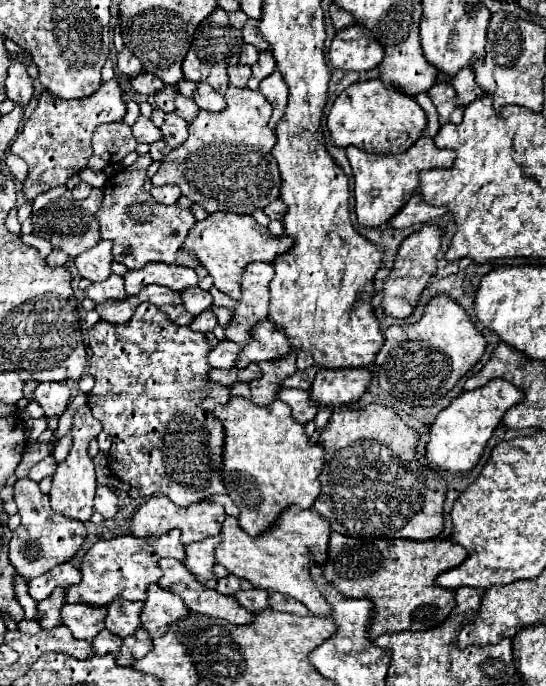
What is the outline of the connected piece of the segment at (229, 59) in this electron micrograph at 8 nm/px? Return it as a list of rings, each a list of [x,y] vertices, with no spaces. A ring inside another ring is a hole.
[[[216,9],[216,13],[212,13],[206,21],[200,23],[200,27],[194,33],[194,41],[190,45],[190,51],[182,63],[182,71],[184,71],[184,79],[200,83],[200,81],[208,81],[218,93],[224,93],[228,89],[228,73],[226,69],[230,65],[236,65],[240,61],[240,53],[242,53],[244,41],[242,41],[242,33],[234,27],[230,27],[228,21],[228,13],[224,9]]]

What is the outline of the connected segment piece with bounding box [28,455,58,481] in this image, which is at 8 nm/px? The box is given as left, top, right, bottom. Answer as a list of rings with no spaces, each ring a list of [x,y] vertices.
[[[48,455],[46,459],[42,459],[40,463],[36,463],[36,465],[30,469],[30,475],[28,475],[28,477],[30,477],[32,481],[42,481],[44,477],[50,477],[50,475],[54,475],[56,467],[58,467],[56,459],[54,459],[52,455]]]

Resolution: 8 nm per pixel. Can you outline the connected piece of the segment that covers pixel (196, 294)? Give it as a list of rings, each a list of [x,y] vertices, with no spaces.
[[[200,287],[196,289],[186,289],[182,295],[182,301],[184,301],[184,307],[192,313],[192,315],[200,315],[202,311],[210,309],[212,305],[212,295],[208,291],[202,291]]]

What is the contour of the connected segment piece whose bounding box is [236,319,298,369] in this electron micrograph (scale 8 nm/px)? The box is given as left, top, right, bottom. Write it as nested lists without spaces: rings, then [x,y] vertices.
[[[266,319],[260,325],[256,325],[248,345],[242,347],[242,353],[238,357],[236,367],[244,369],[250,363],[274,361],[274,359],[282,359],[282,357],[292,355],[292,353],[298,353],[298,349],[294,349],[288,343],[288,339],[284,335],[284,329],[280,329],[270,319]]]

